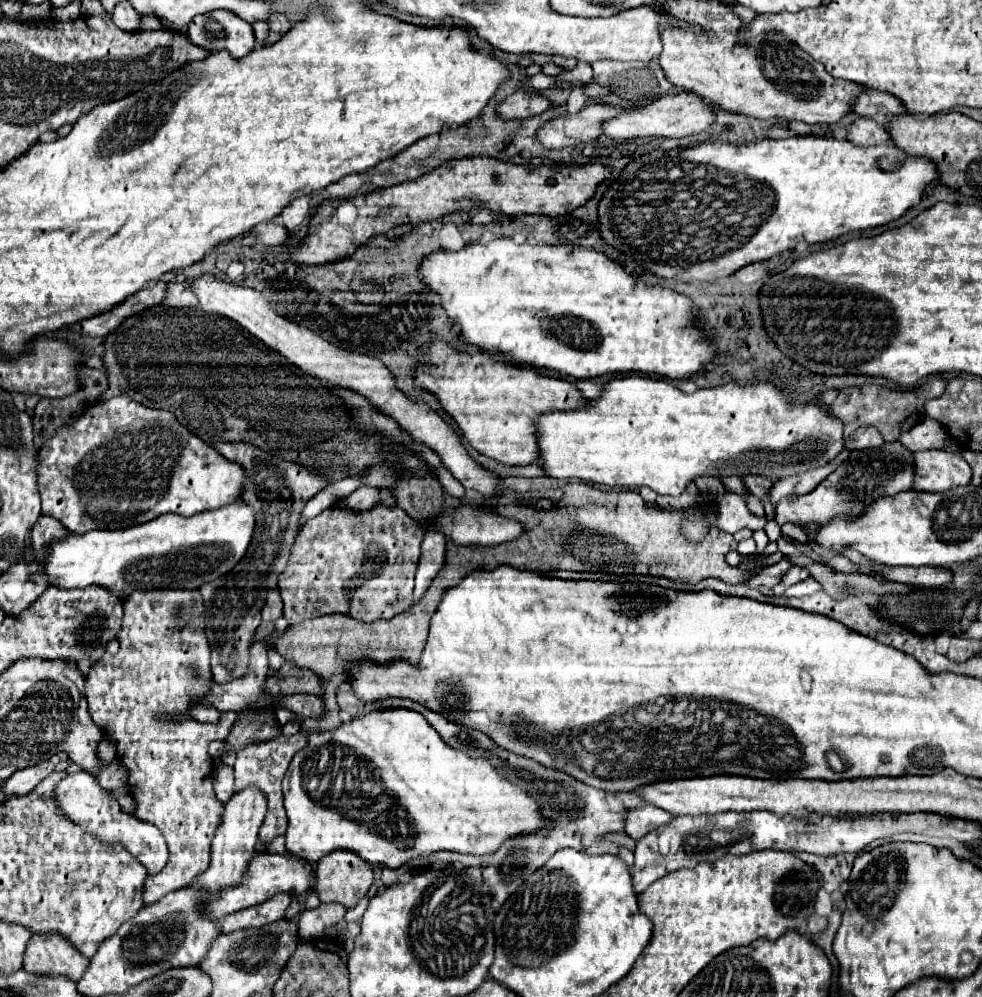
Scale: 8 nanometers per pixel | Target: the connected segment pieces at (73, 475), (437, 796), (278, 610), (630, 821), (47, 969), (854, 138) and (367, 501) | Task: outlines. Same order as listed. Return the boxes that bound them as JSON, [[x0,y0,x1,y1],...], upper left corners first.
[[37,395,243,533],[283,709,555,869],[263,589,283,623],[623,805,671,839],[23,933,87,981],[847,117,893,147],[337,487,397,511]]

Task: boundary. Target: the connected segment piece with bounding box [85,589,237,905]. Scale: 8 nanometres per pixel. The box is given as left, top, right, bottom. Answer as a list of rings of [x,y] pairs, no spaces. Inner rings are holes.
[[[165,589],[165,591],[137,591],[137,593],[131,593],[123,601],[123,623],[121,623],[121,631],[117,633],[119,653],[115,653],[115,655],[105,653],[99,661],[93,663],[93,667],[89,669],[89,673],[85,677],[85,697],[87,697],[87,703],[89,703],[91,719],[95,721],[95,725],[101,729],[101,733],[105,737],[111,735],[117,741],[119,761],[129,771],[129,781],[127,783],[129,783],[129,789],[131,789],[131,793],[135,797],[135,803],[137,803],[135,815],[141,821],[147,821],[147,823],[159,827],[161,833],[163,833],[163,837],[165,837],[165,841],[167,841],[167,845],[169,845],[169,861],[167,861],[167,865],[157,875],[147,875],[147,879],[145,879],[143,905],[153,905],[155,901],[159,901],[167,893],[177,891],[177,889],[183,889],[183,887],[189,887],[191,881],[209,867],[209,861],[211,861],[211,839],[213,839],[215,829],[217,829],[217,825],[221,823],[221,817],[223,817],[223,805],[217,801],[217,797],[213,793],[213,767],[211,767],[211,757],[207,753],[207,745],[213,739],[221,739],[223,741],[229,735],[229,731],[231,731],[231,727],[233,727],[233,723],[237,719],[237,713],[233,713],[233,711],[221,713],[221,719],[217,723],[197,723],[197,721],[185,717],[187,709],[193,707],[193,703],[191,703],[193,701],[193,697],[191,697],[191,681],[211,679],[211,671],[209,671],[211,649],[209,649],[209,643],[207,643],[207,637],[205,637],[203,613],[205,613],[205,607],[203,607],[203,601],[201,601],[201,593],[197,589],[195,591],[187,591],[187,589]],[[157,715],[171,715],[171,717],[177,717],[179,721],[159,721],[159,719],[155,719]]]

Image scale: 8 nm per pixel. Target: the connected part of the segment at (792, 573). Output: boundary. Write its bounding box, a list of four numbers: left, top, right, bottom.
[783,567,811,585]

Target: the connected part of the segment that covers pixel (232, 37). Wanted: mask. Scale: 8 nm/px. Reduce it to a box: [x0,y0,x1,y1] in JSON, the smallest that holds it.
[187,11,255,57]

